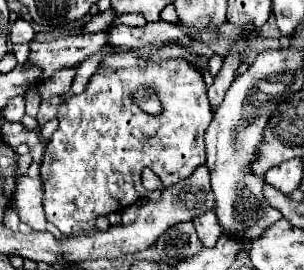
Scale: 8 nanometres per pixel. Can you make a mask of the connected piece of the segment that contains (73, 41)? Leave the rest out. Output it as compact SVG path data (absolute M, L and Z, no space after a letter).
M103 33L71 35L49 43L29 41L29 63L41 69L41 81L49 81L57 71L71 69L107 43Z

